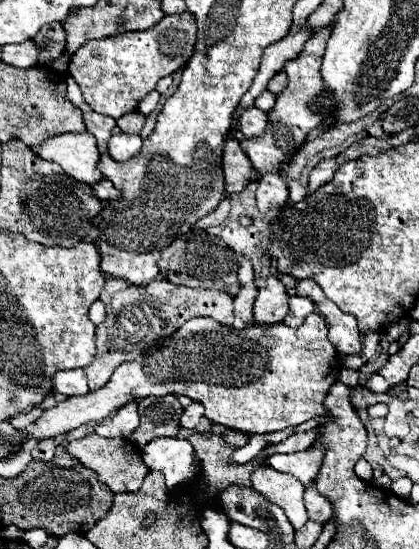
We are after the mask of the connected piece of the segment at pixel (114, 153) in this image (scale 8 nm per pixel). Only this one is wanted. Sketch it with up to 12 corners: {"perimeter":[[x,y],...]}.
{"perimeter":[[117,133],[109,139],[109,155],[127,161],[141,151],[139,135]]}

